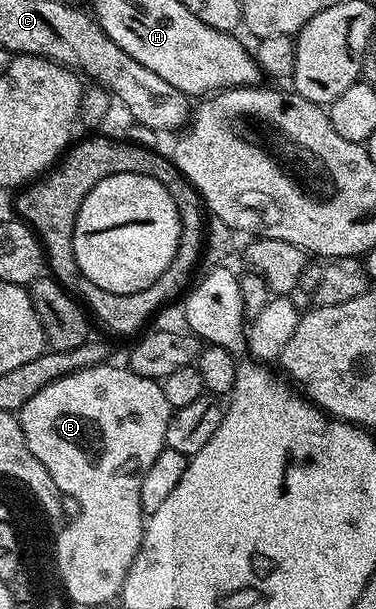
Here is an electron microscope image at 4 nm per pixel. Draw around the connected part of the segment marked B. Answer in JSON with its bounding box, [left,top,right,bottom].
[17,361,173,575]

